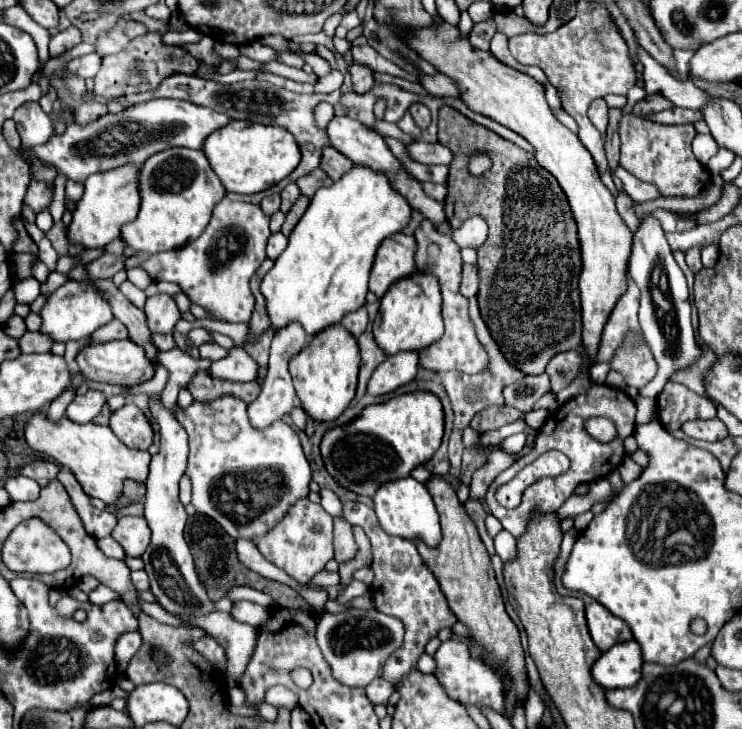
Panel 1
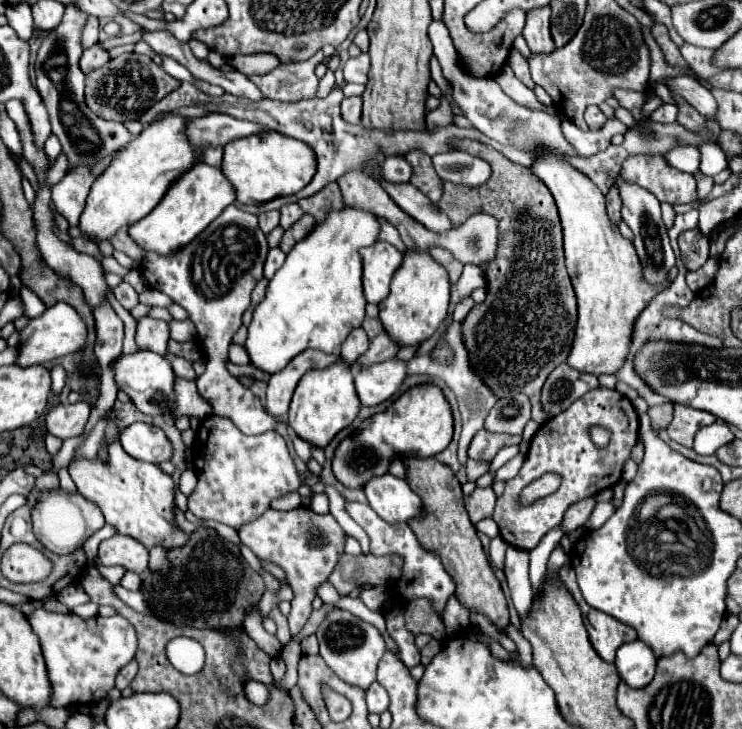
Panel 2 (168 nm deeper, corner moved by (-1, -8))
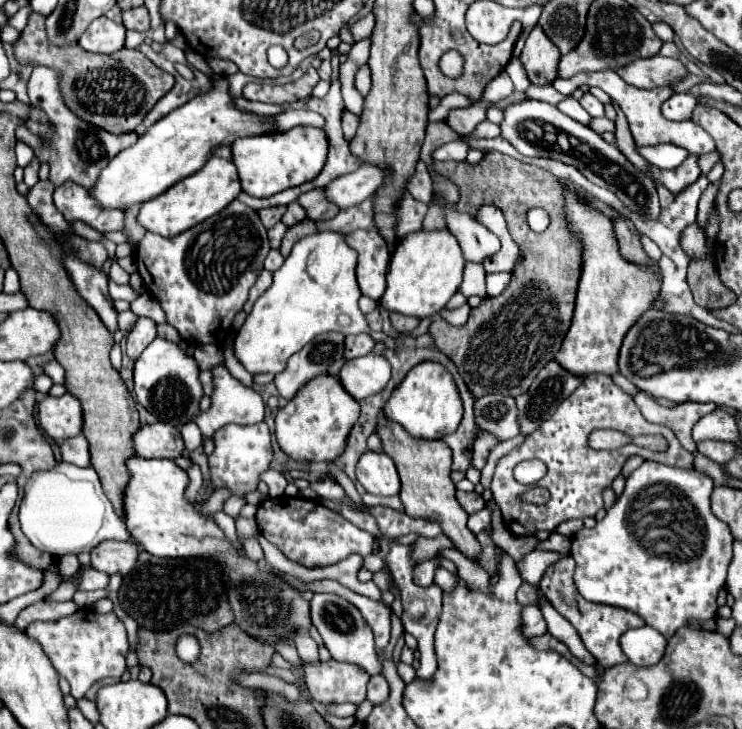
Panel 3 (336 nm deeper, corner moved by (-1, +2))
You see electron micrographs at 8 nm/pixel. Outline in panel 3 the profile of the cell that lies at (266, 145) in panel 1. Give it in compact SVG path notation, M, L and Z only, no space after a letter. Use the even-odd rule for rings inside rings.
M293 127L283 133L265 133L265 137L239 137L233 141L231 151L241 189L251 197L271 197L319 175L327 159L327 137L317 127Z

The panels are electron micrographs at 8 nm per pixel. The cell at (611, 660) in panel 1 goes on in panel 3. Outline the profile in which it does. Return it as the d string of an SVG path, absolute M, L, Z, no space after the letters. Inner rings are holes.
M649 625L629 629L621 635L621 649L637 667L651 667L659 663L667 647L667 639Z

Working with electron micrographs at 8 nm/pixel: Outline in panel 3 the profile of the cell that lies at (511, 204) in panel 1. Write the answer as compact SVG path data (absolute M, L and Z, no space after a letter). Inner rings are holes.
M487 151L483 161L475 167L449 169L443 163L433 163L433 169L437 175L443 175L457 185L457 207L461 211L475 215L477 207L483 203L497 205L503 211L507 229L521 249L521 261L515 265L507 289L497 297L485 297L479 307L473 307L465 325L455 327L441 317L435 317L429 333L433 335L435 345L455 363L475 397L487 393L509 393L511 397L519 397L529 389L541 367L555 359L555 353L569 331L575 307L581 249L565 227L561 183L549 171L499 151ZM533 207L541 207L549 213L551 223L545 233L535 233L527 225L527 211Z

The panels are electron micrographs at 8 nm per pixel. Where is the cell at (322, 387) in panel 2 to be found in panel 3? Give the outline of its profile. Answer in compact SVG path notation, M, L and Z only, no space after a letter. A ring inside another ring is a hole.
M321 375L313 377L313 381L309 381L309 385L305 385L305 389L297 393L297 397L293 397L293 401L279 409L275 417L275 433L281 449L289 457L297 461L305 459L327 463L341 455L347 433L357 421L357 417L359 403L353 401L353 397L345 393L345 389L341 389L341 381L337 381L337 377L333 375Z

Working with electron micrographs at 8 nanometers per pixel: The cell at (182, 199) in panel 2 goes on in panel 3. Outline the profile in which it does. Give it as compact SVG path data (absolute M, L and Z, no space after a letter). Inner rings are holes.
M211 157L203 165L203 169L193 173L193 177L181 179L181 183L169 187L165 193L161 193L161 197L155 197L153 201L147 201L145 205L141 205L137 221L151 233L159 233L163 237L173 237L173 235L179 235L179 233L195 227L197 223L205 221L207 217L219 213L239 193L241 193L241 185L239 185L235 165L227 159Z

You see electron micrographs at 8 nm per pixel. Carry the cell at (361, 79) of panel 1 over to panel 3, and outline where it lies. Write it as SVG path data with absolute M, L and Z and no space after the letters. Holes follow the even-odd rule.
M343 111L343 133L345 133L345 139L353 139L355 135L355 129L357 129L357 123L359 123L359 117L351 111Z

